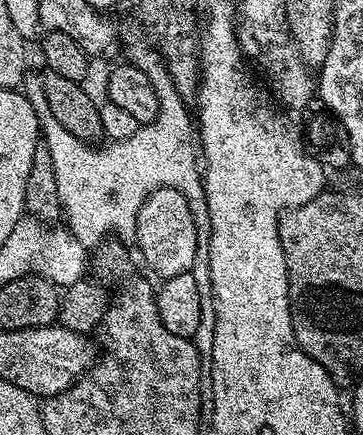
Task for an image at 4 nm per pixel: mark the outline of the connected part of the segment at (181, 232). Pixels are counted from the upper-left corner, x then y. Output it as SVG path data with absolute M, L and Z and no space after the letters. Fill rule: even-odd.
M160 188L144 200L138 213L134 238L142 258L165 280L177 274L187 273L191 269L194 257L200 254L196 242L196 227L193 224L194 213L188 208L188 200L172 188Z

